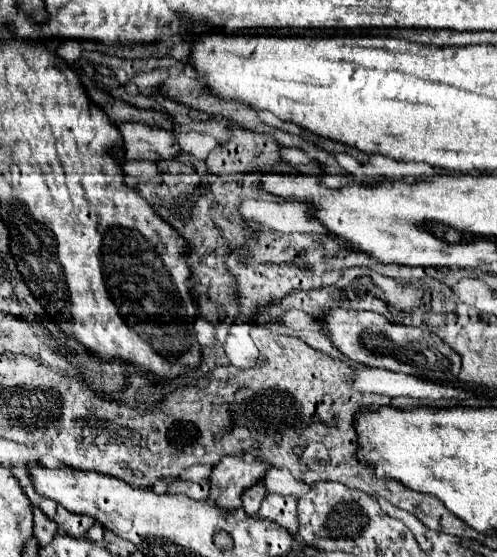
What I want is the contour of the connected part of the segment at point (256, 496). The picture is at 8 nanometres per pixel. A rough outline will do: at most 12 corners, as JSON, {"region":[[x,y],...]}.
{"region":[[262,482],[242,494],[246,514],[254,516],[266,494]]}

